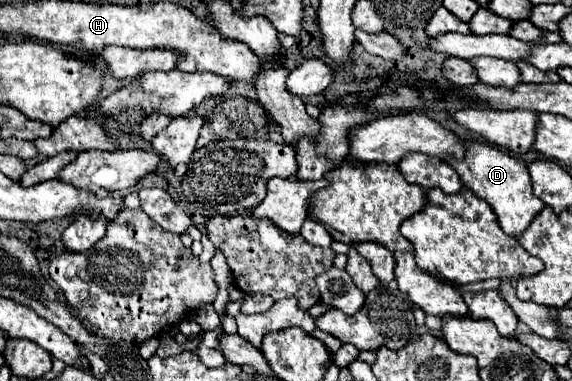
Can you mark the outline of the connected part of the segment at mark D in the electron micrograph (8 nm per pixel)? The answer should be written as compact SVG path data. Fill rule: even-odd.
M468 141L464 159L454 161L452 157L448 157L446 161L456 169L462 183L466 185L466 189L470 189L474 195L478 195L492 207L504 233L508 233L512 237L522 235L524 229L532 223L532 219L544 209L544 203L532 193L528 165L524 161L518 161L518 159L506 155L500 149L494 149L484 143Z

